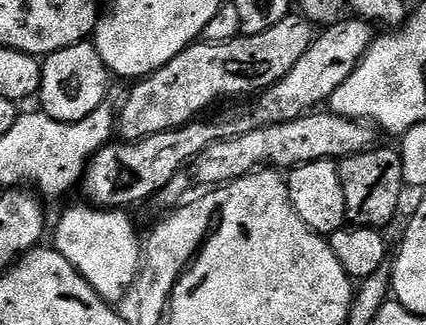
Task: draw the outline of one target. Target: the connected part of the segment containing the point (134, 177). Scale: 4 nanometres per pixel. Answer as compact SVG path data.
M356 17L342 18L340 21L326 26L322 31L325 32L322 35L320 32L314 38L311 49L307 49L307 53L303 53L303 57L299 57L299 62L295 64L295 69L291 69L291 73L287 73L287 77L283 77L275 85L265 88L252 100L254 103L250 107L245 107L242 111L235 112L233 119L217 119L214 123L194 121L187 124L186 127L177 128L176 131L155 133L151 137L139 140L138 143L110 141L99 148L85 166L83 187L85 183L85 195L89 198L86 200L92 206L102 209L130 209L129 207L143 202L144 199L152 200L156 197L165 188L167 181L171 181L171 177L175 177L175 173L179 173L179 169L183 169L191 160L199 157L199 153L203 153L203 149L207 149L209 145L215 145L217 141L230 139L236 135L251 133L251 129L295 121L301 115L308 115L314 109L320 108L322 104L333 96L335 89L339 89L339 85L343 85L343 81L347 81L347 77L351 77L351 73L355 73L359 61L365 56L367 49L373 44L375 38L374 24L367 23L364 19Z

